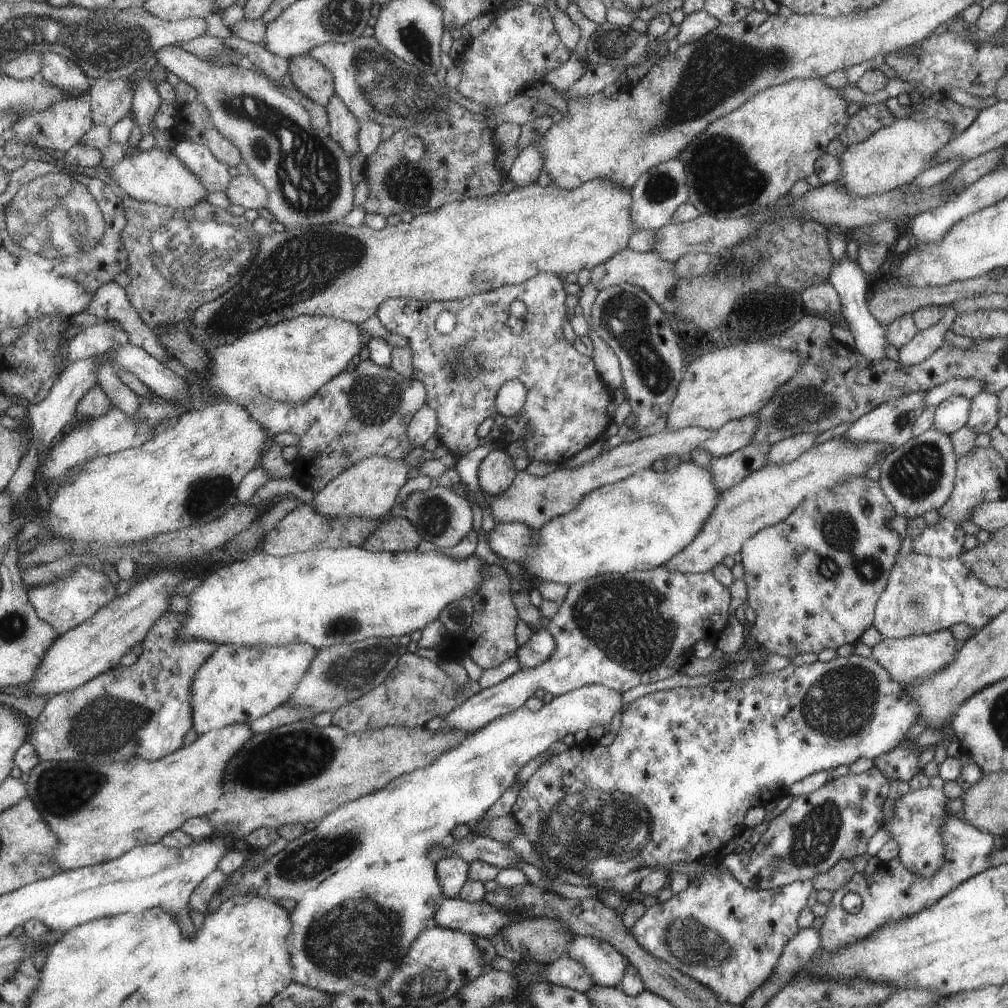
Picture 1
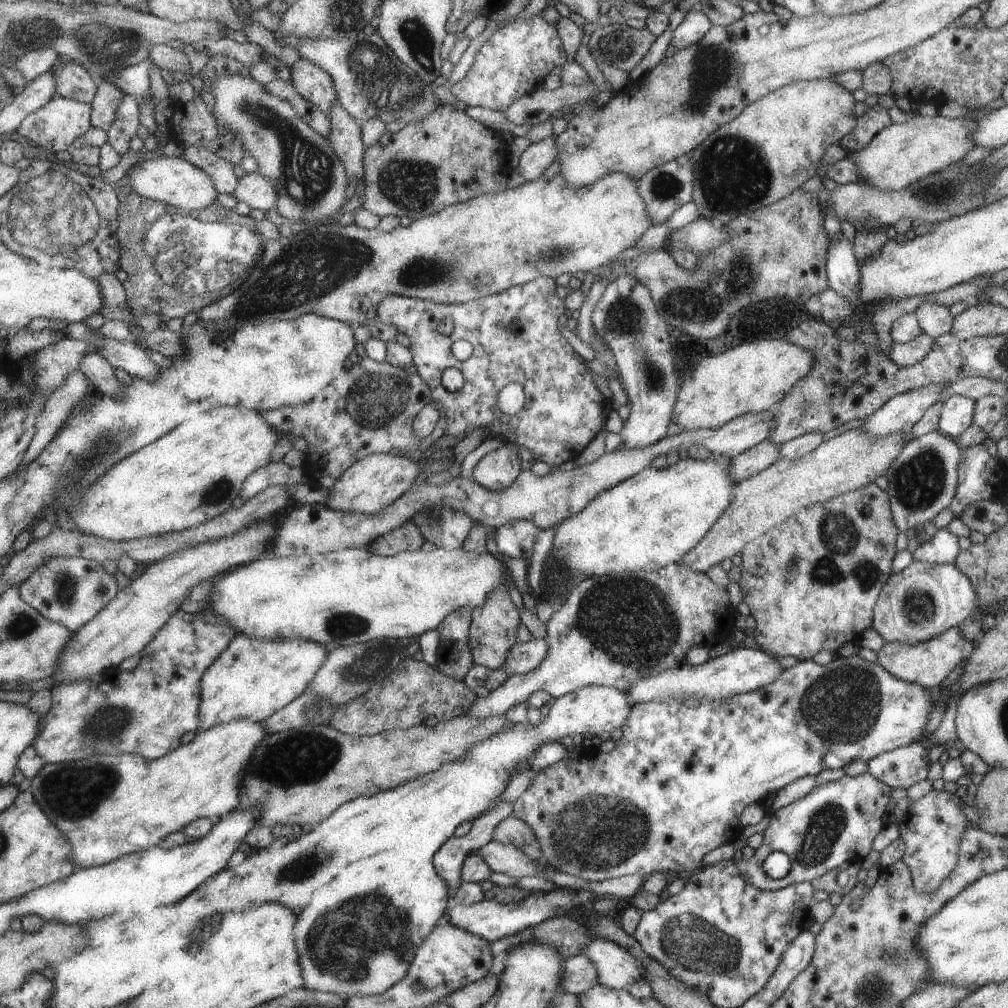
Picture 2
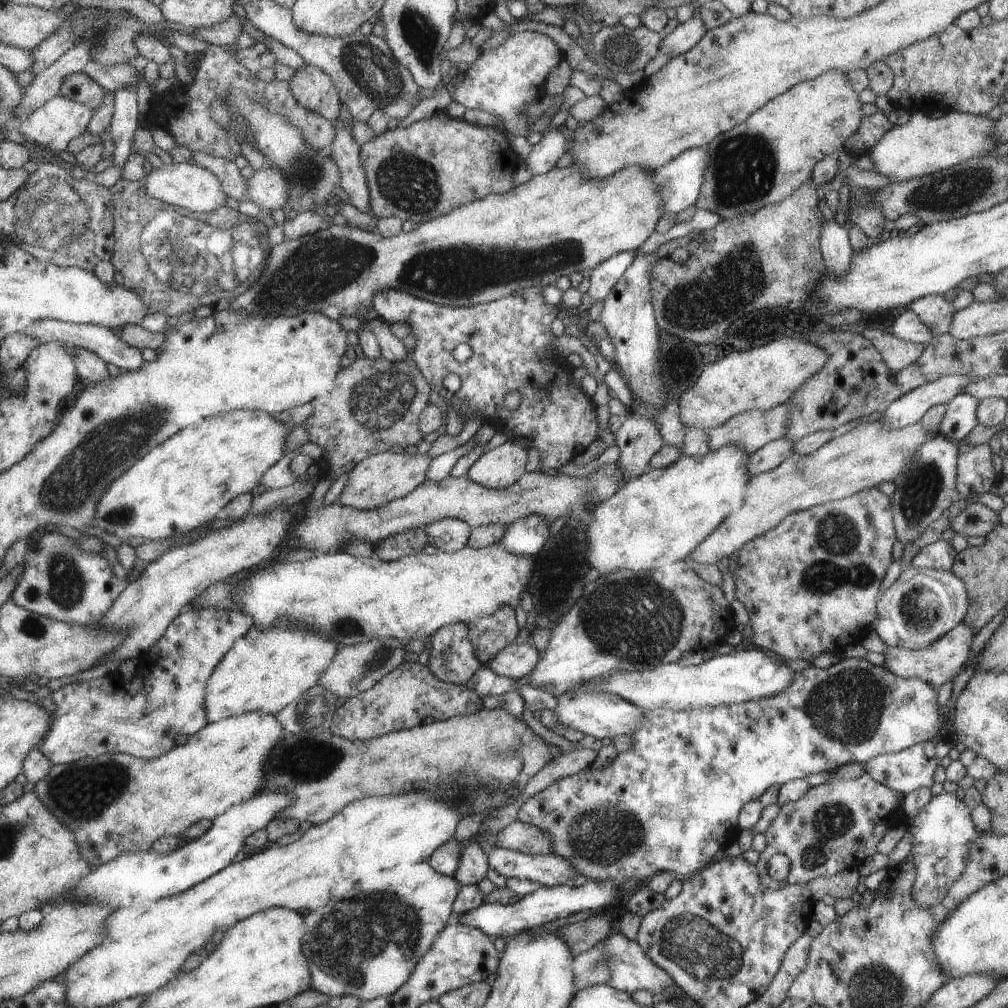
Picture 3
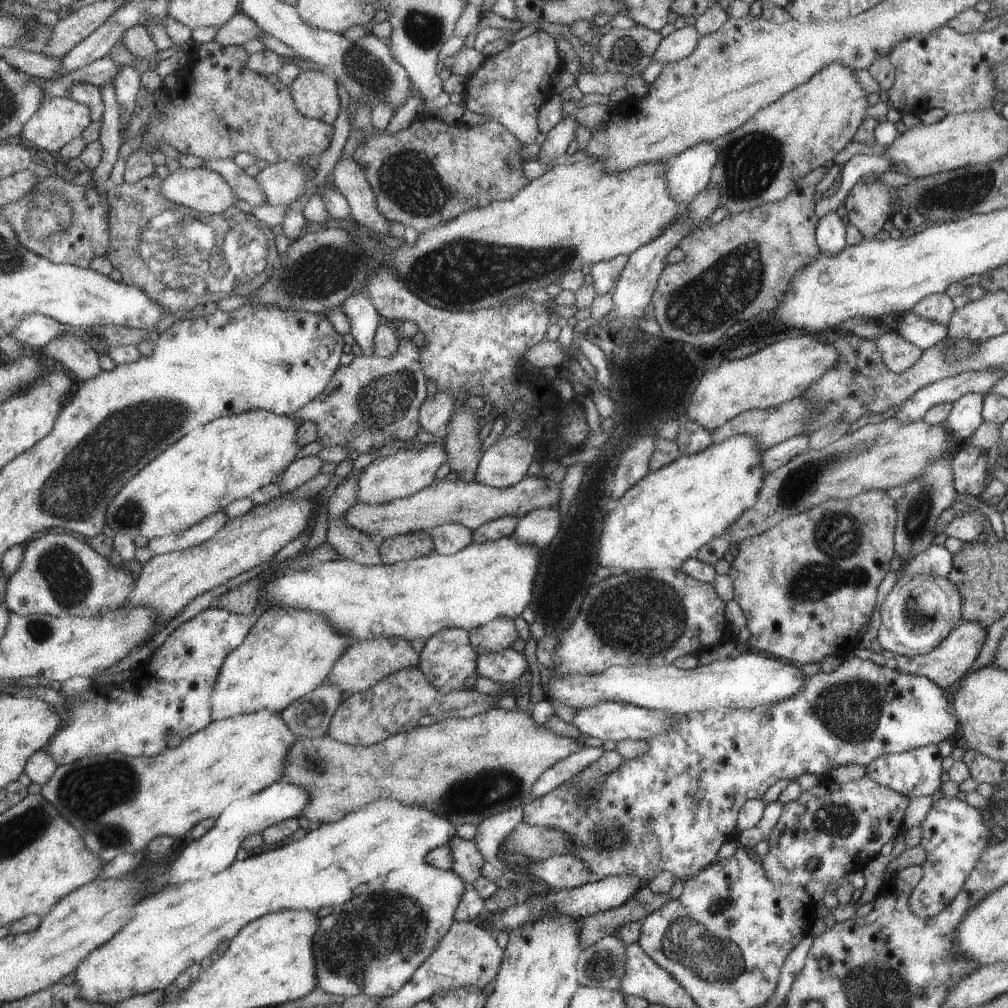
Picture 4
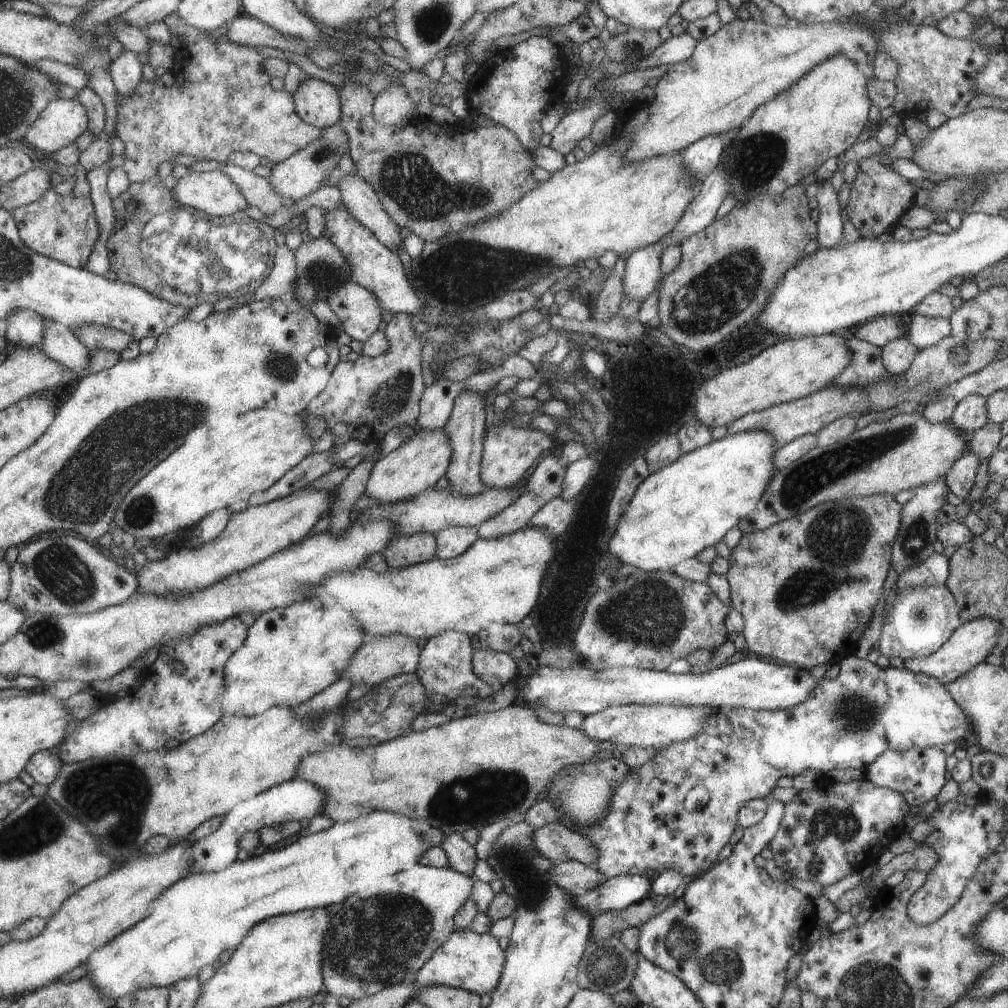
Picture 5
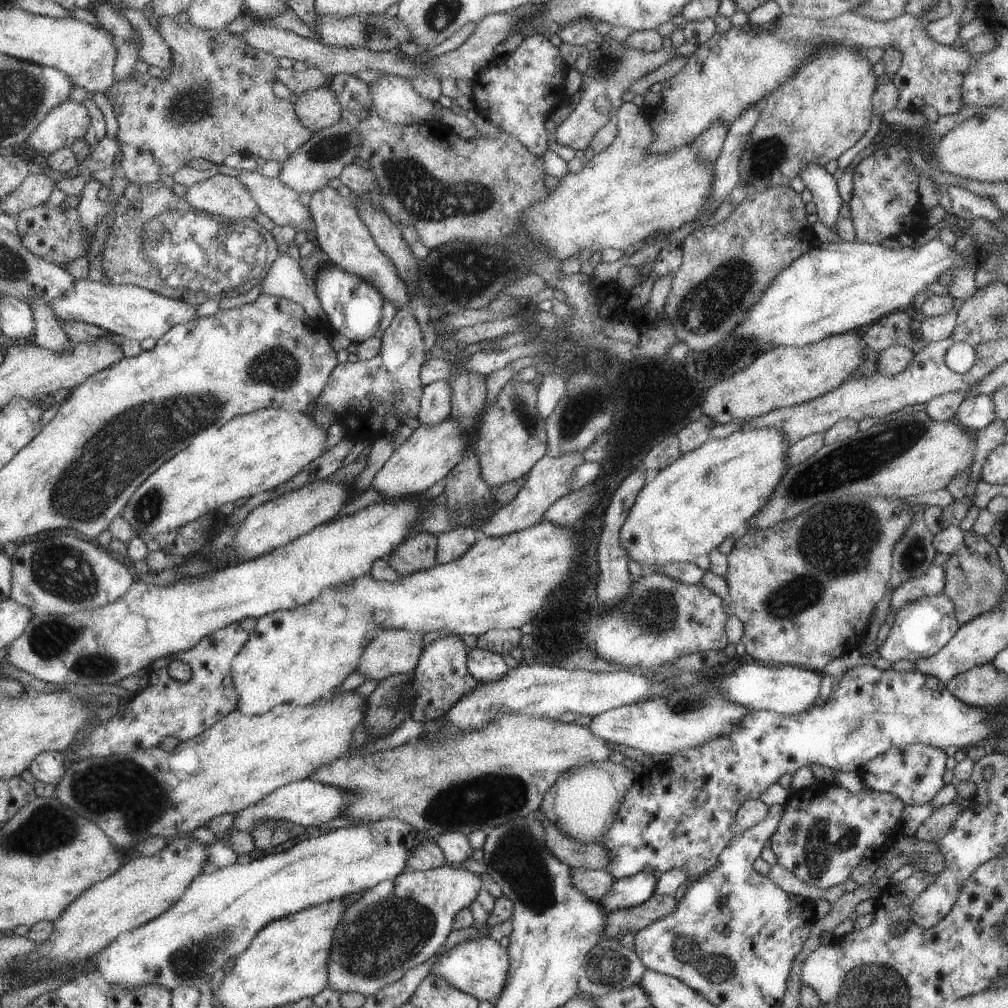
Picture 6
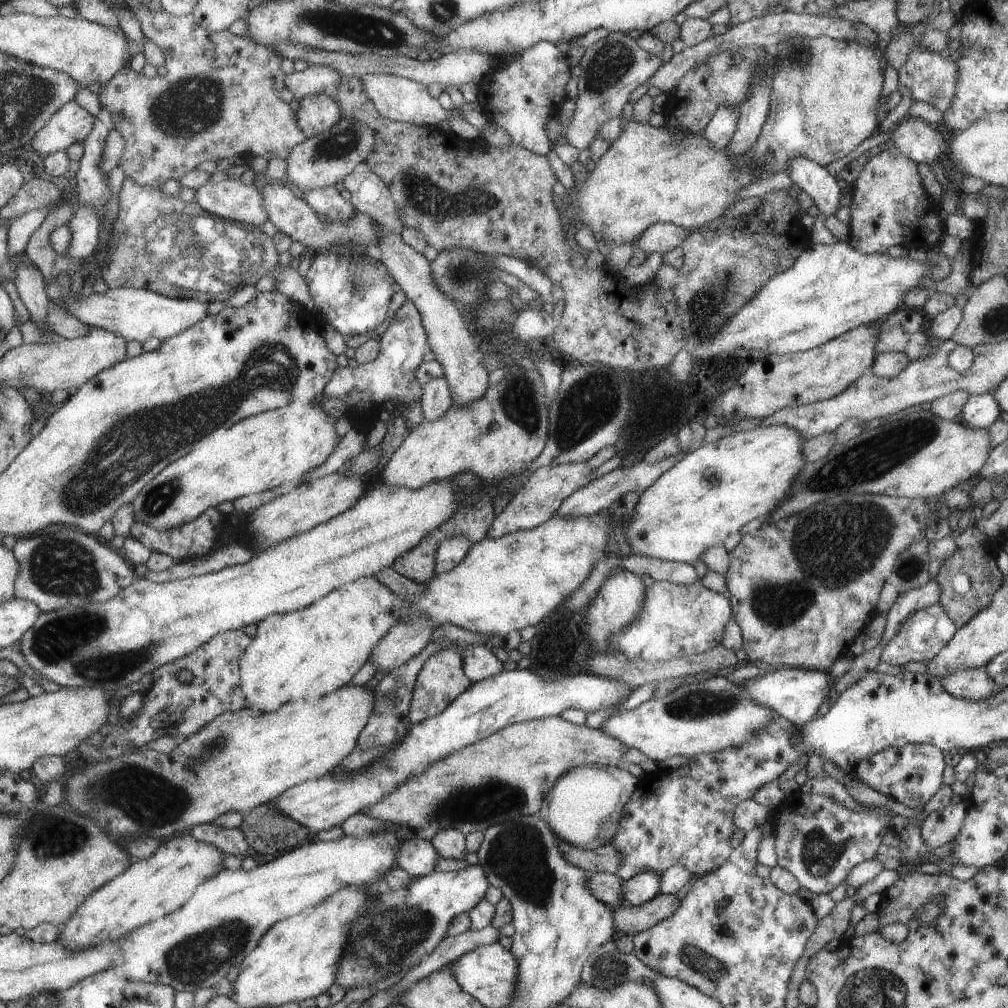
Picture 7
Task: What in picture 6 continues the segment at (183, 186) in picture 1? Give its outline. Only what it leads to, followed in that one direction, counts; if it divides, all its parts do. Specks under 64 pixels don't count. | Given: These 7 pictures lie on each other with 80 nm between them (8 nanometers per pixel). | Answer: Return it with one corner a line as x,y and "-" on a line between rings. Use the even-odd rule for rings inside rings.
221,173
187,187
183,197
200,211
227,216
228,219
251,220
260,212
251,192
240,183
239,177

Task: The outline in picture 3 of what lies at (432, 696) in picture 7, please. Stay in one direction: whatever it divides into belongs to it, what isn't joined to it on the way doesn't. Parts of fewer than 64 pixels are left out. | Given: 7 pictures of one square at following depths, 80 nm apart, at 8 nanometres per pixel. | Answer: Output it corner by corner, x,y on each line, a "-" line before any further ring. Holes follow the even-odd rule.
449,623
430,636
428,669
441,682
465,685
481,666
467,640
467,624

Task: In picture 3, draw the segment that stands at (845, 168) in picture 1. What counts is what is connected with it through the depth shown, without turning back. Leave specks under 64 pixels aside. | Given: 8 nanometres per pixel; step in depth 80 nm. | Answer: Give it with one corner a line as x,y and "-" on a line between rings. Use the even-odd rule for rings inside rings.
913,111
905,124
888,125
885,130
880,131
878,141
867,152
874,164
873,171
888,176
893,183
911,180
941,171
967,159
985,157
996,147
997,143
1003,143
996,139
993,119
989,119
986,115
972,115
955,111
944,113
937,119
930,119
924,115
921,111

